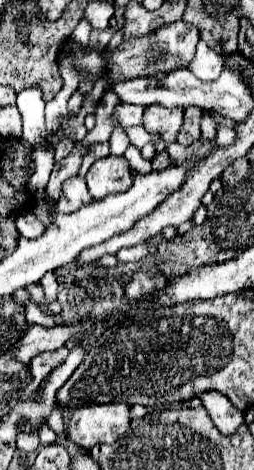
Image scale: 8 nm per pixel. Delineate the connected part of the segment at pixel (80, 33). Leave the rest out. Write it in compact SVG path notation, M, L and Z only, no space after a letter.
M82 21L82 23L74 29L74 33L72 33L72 37L70 37L70 39L72 39L74 43L78 43L80 47L86 47L86 45L88 45L90 31L92 31L92 29L90 29L90 25L88 25L86 21Z

